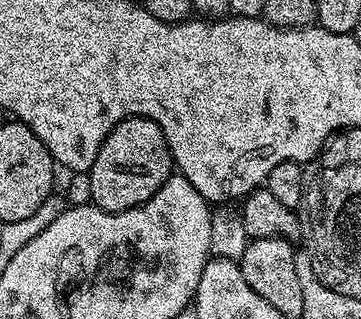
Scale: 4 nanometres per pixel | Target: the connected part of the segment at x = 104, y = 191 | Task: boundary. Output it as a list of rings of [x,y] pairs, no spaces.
[[[128,117],[110,131],[87,172],[91,204],[107,213],[133,209],[150,200],[173,173],[172,152],[158,123],[145,117]]]

